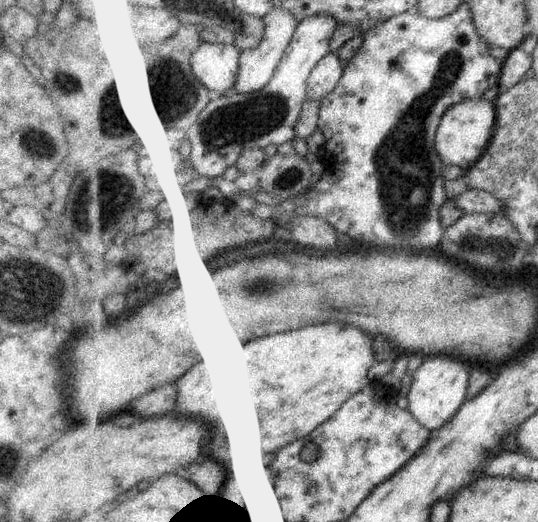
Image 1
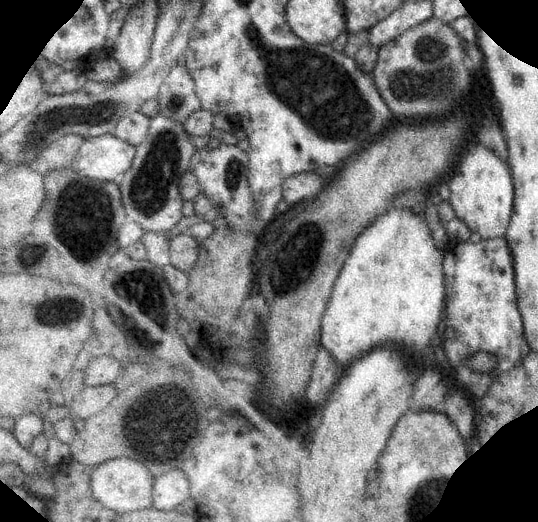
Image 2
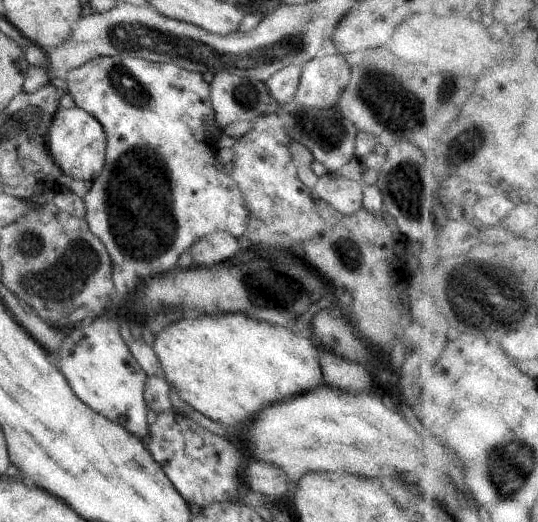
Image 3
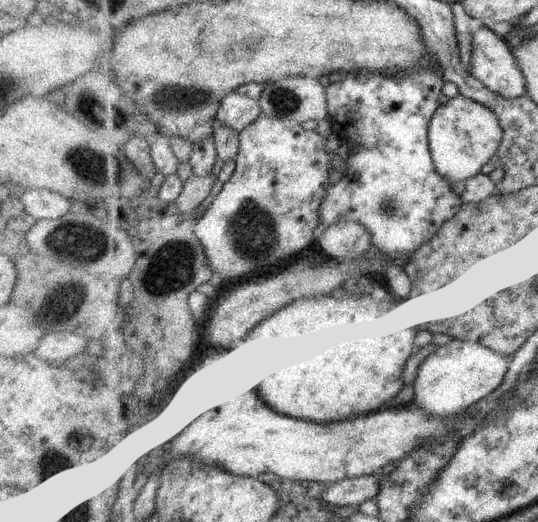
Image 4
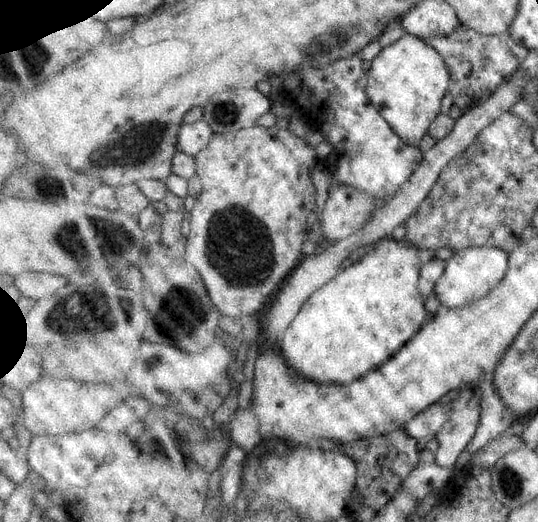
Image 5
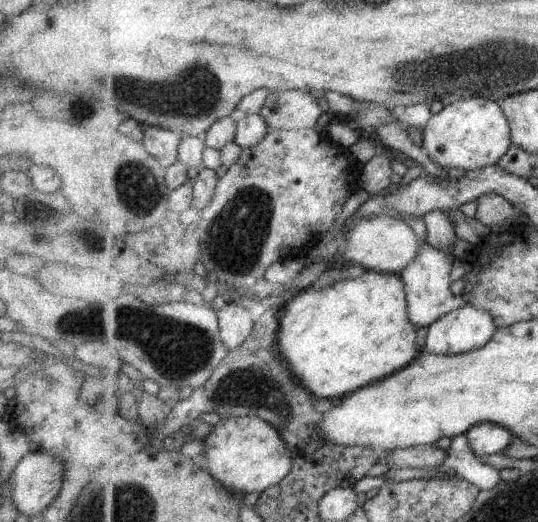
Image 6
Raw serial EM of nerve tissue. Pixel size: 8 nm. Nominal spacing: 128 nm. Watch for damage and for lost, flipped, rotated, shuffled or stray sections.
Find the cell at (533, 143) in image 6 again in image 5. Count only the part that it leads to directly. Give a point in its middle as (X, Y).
(437, 16)

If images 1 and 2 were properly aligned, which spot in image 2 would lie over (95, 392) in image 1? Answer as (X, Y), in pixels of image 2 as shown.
(277, 436)

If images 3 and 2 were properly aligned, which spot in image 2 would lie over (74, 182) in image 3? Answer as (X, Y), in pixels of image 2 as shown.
(351, 34)

